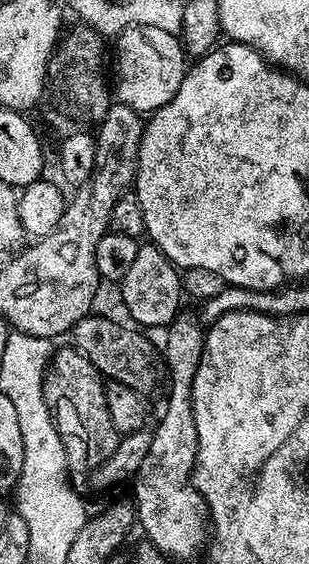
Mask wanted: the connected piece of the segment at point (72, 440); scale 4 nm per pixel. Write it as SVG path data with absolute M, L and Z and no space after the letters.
M75 347L67 348L57 348L48 362L47 369L44 370L44 398L64 444L69 474L79 479L79 477L87 478L93 469L97 469L102 462L110 459L110 455L118 447L121 434L116 432L114 423L110 423L110 407L106 407L106 391L104 390L105 378L94 367L94 363L86 359L86 355L82 355Z

